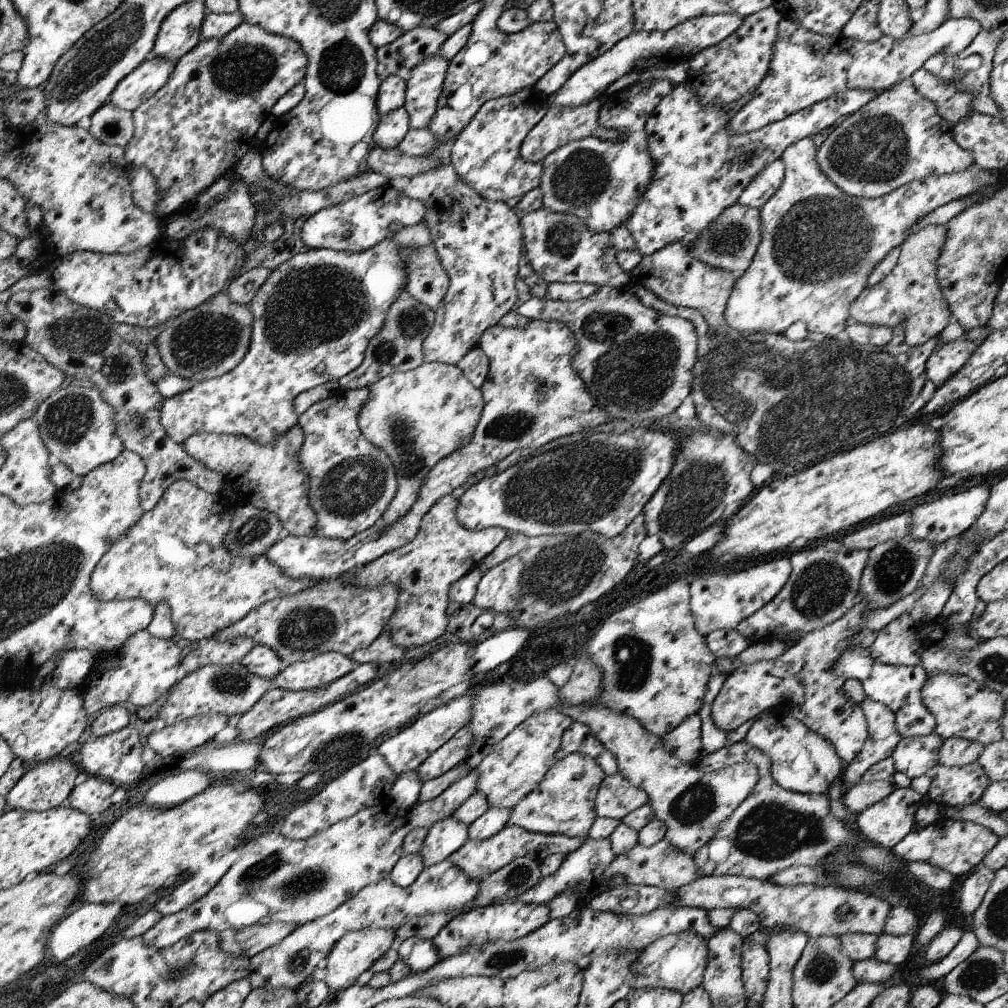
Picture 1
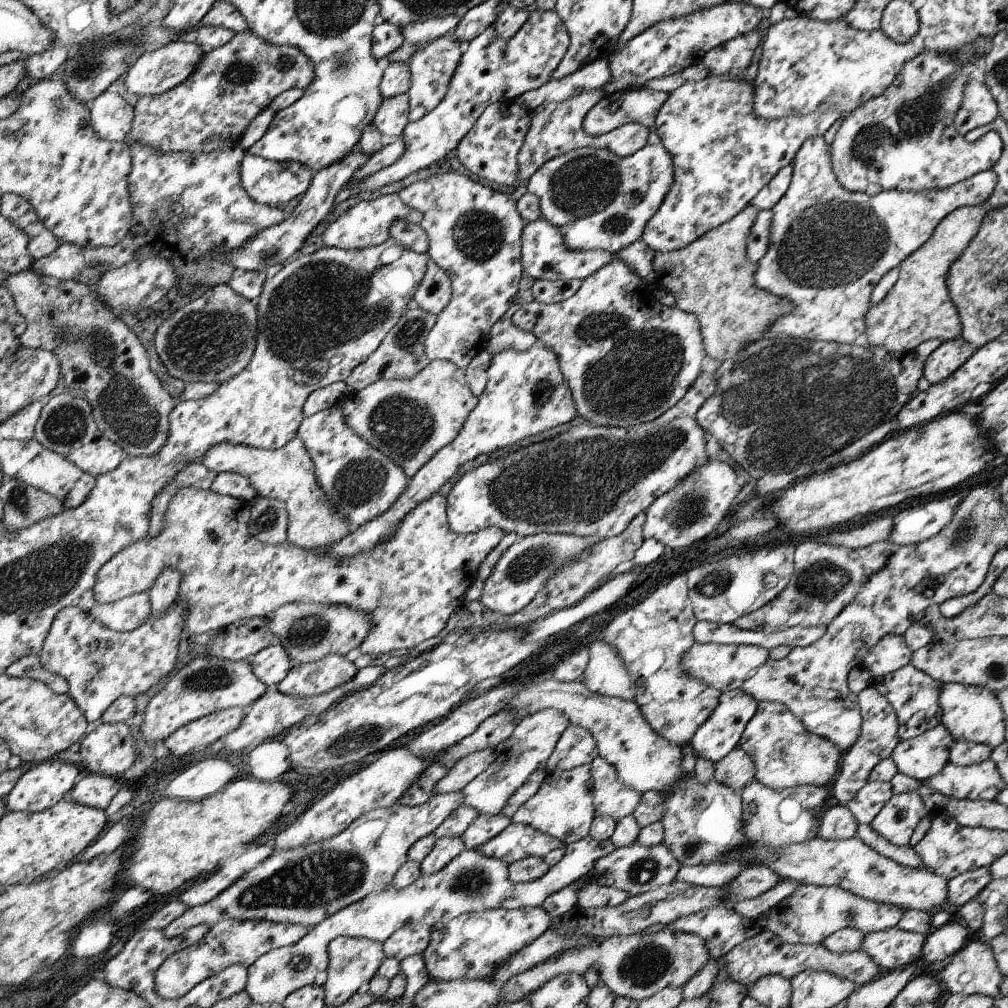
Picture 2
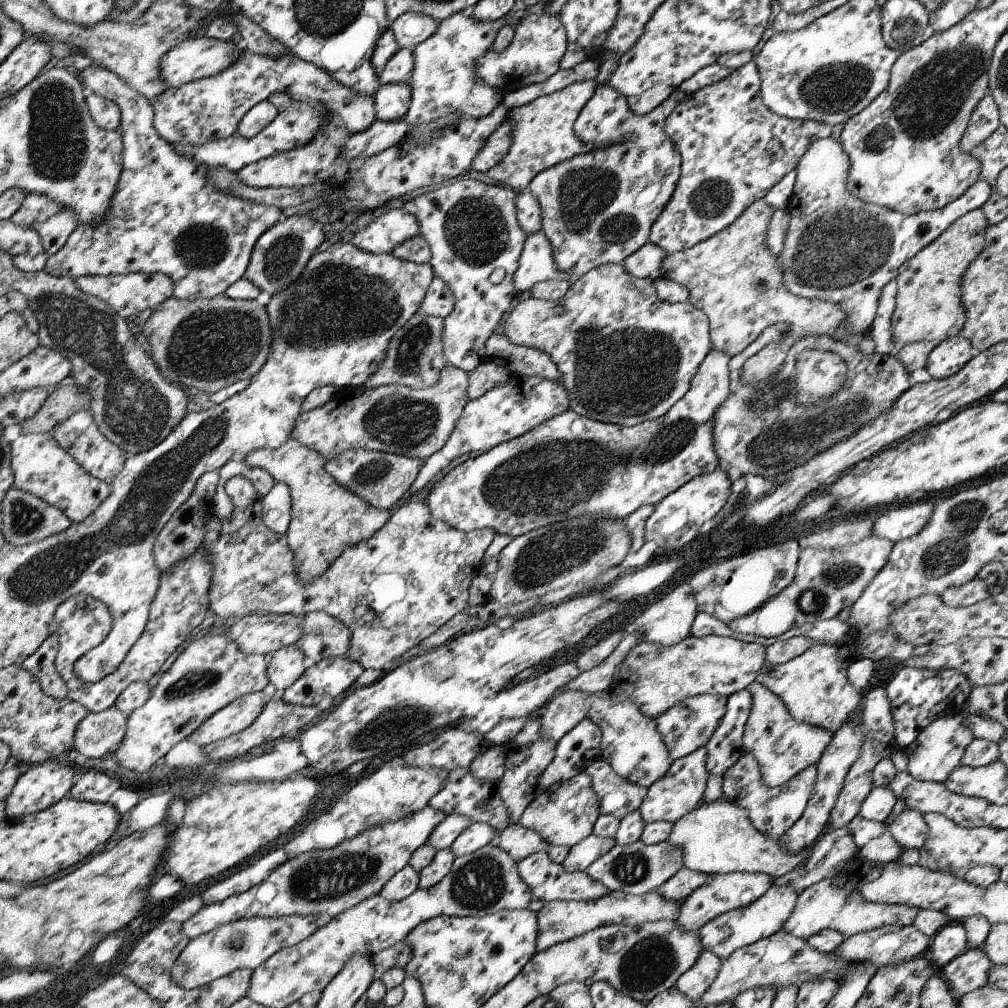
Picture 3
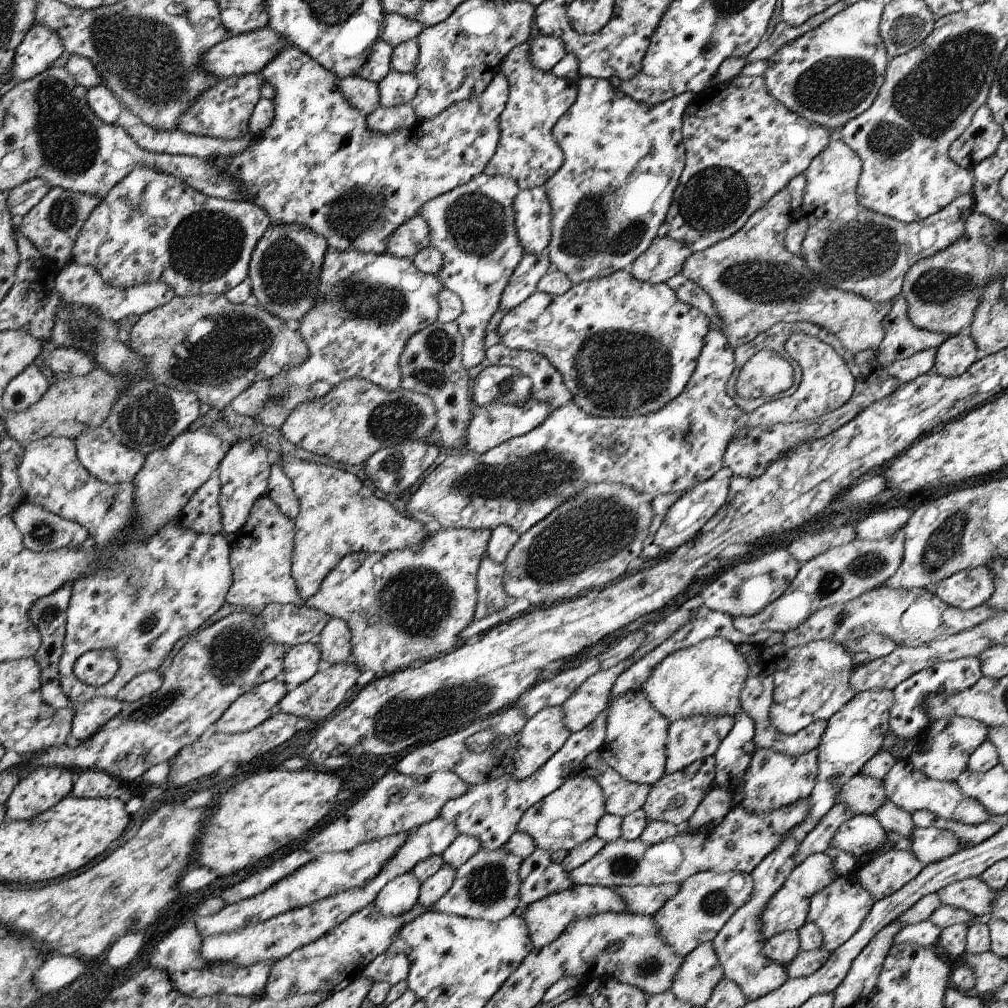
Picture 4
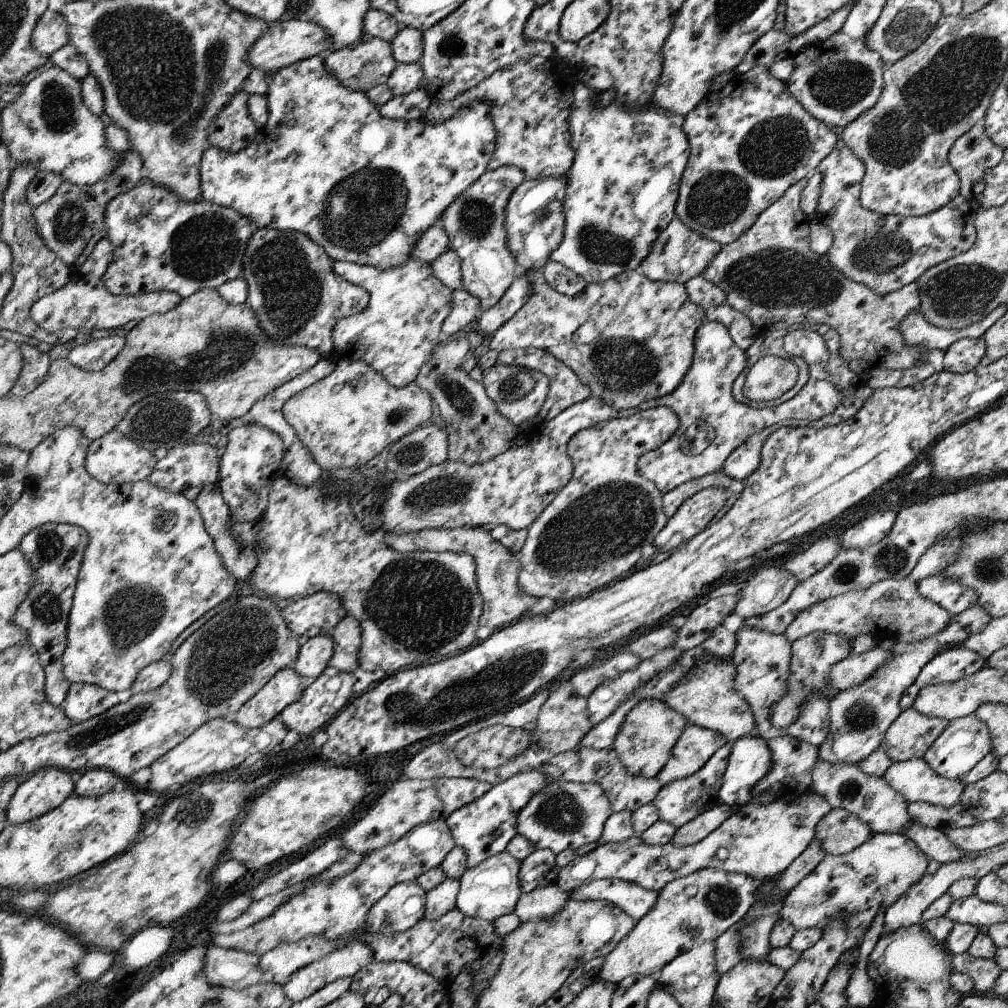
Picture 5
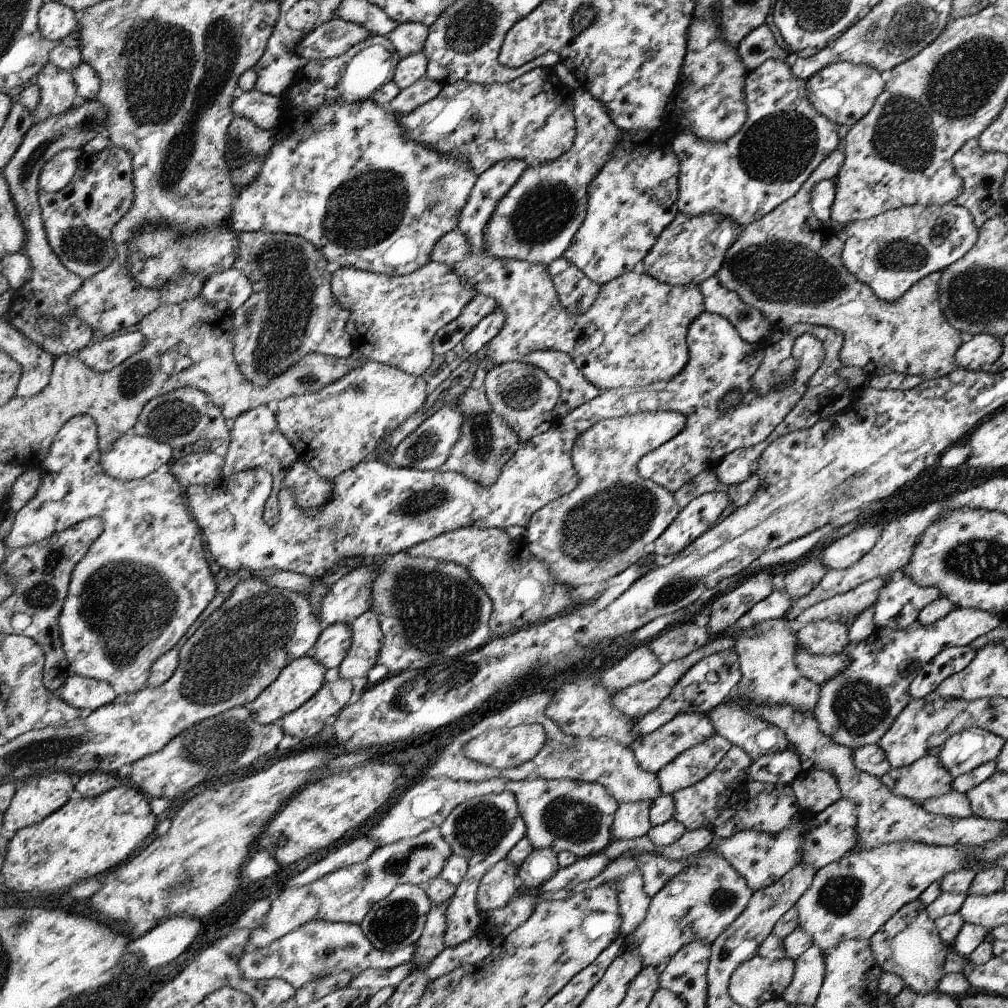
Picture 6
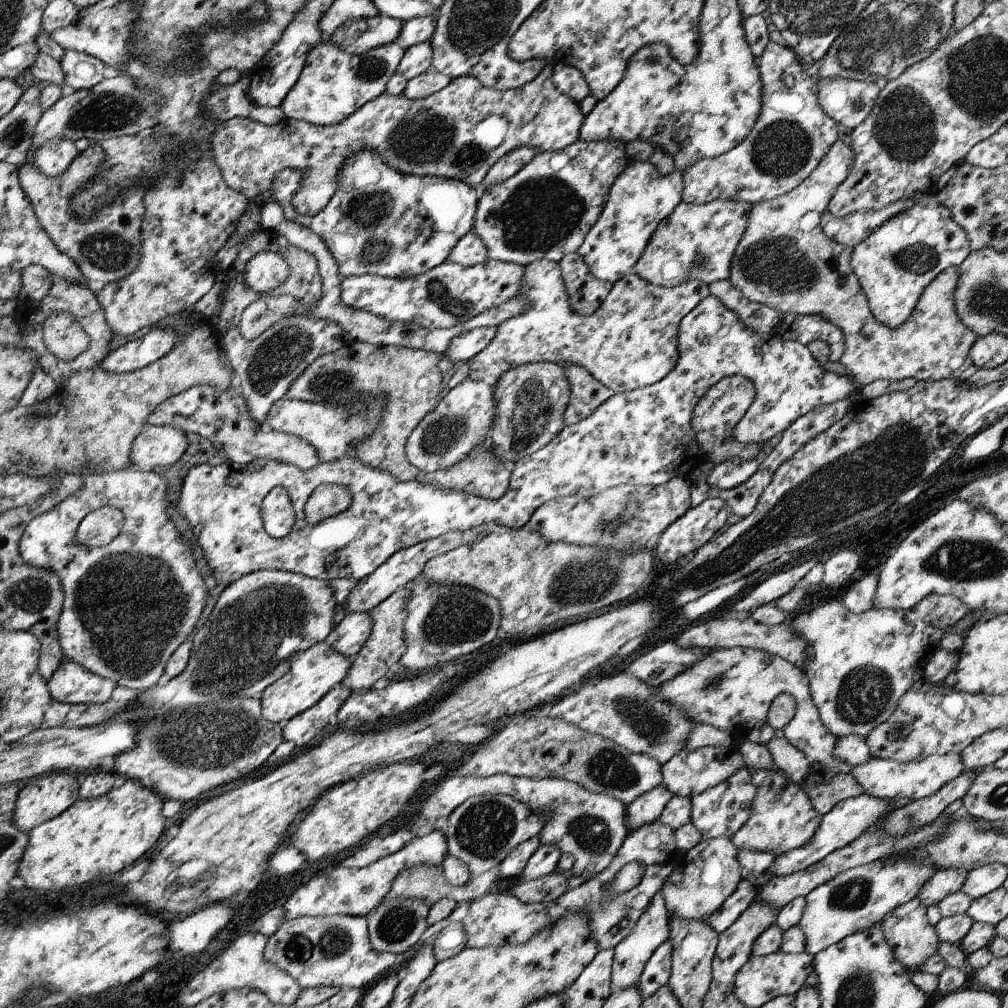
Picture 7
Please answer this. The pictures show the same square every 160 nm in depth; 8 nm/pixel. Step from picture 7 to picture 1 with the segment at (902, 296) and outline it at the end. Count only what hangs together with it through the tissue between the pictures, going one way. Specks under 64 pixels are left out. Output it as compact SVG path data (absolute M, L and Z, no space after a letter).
M808 137L790 146L780 158L785 164L785 177L778 192L760 209L764 210L764 242L759 244L756 262L751 262L752 270L738 278L729 298L725 311L727 328L782 334L794 322L804 322L810 334L822 332L826 338L834 338L852 320L851 306L866 292L869 274L891 250L902 246L915 233L919 220L949 202L966 198L982 187L996 185L1001 177L998 172L974 163L959 173L916 179L883 197L869 199L840 190L824 174L817 154L812 137Z

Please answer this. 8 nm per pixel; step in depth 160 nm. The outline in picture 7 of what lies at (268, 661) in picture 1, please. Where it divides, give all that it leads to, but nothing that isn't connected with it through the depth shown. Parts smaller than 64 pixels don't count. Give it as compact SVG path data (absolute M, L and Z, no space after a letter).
M346 613L334 631L333 649L354 660L371 638L373 618L370 613Z

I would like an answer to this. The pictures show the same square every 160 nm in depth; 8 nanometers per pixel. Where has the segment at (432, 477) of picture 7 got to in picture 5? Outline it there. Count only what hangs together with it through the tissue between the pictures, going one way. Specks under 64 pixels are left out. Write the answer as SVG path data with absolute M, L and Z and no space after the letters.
M454 289L452 292L452 312L448 314L446 320L442 323L441 333L439 334L439 344L433 356L426 365L423 366L419 376L415 379L420 388L426 389L432 394L436 404L440 407L441 414L444 418L444 428L449 432L449 445L447 458L454 462L468 463L469 465L484 464L500 457L511 449L511 446L517 441L519 428L506 416L503 415L495 402L488 396L485 386L481 381L475 381L464 371L461 371L460 365L468 356L470 346L467 340L457 340L455 334L458 334L465 326L468 326L473 320L477 320L480 313L481 300L472 296L468 291Z

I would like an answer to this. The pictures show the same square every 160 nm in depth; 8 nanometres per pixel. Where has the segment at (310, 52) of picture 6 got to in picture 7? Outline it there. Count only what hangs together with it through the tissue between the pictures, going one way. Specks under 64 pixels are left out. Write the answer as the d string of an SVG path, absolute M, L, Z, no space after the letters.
M378 14L369 19L350 19L342 22L341 28L325 39L339 42L349 53L359 55L373 48L394 43L402 27L401 20Z

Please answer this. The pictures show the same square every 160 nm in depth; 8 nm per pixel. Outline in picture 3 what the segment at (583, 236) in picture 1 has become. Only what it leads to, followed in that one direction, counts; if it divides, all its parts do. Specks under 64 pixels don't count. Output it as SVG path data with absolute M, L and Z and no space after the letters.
M540 230L528 235L518 272L515 273L515 289L518 293L528 292L537 283L548 279L566 279L570 283L576 280L556 268L550 241Z

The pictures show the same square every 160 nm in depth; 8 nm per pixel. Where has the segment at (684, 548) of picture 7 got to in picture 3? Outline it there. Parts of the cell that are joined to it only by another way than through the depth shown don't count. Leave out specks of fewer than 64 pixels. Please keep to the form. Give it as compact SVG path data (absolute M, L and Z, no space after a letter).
M717 468L714 472L695 477L694 480L688 481L682 488L655 505L655 512L646 522L646 540L656 543L664 550L680 550L682 546L686 546L698 536L700 526L706 522L706 518L710 520L720 512L728 496L730 496L728 472Z

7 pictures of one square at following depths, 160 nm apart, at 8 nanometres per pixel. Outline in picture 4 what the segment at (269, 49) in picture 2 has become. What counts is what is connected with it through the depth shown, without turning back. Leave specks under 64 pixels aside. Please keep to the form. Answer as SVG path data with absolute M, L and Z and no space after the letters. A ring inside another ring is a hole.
M261 72L234 75L220 80L215 78L215 86L199 95L195 104L181 115L178 130L225 141L246 137L250 134L250 120L255 106L261 99L260 93L264 83L266 83L265 78ZM356 76L339 78L339 91L366 116L381 106L379 83L374 81Z

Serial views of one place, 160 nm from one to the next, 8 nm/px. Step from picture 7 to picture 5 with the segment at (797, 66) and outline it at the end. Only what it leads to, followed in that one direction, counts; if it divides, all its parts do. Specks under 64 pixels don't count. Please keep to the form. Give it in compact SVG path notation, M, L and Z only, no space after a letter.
M755 66L748 72L735 75L722 89L712 90L708 93L694 110L691 110L685 118L688 122L683 122L684 134L692 138L692 162L688 163L688 174L683 174L684 186L679 186L678 198L675 204L675 214L685 225L692 230L698 231L701 235L720 243L722 246L738 241L739 238L751 228L758 218L792 185L802 181L804 177L810 176L818 169L818 166L834 151L834 146L838 144L836 134L828 128L827 123L820 122L820 119L812 116L800 101L789 91L788 84L782 79L777 79L770 71L769 67Z

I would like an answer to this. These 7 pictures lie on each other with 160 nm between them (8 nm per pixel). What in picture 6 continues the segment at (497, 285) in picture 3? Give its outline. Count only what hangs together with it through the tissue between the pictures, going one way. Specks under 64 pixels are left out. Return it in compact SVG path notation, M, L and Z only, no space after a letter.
M508 159L503 161L498 161L495 165L492 165L490 169L477 176L478 182L474 186L474 190L467 202L461 216L460 216L460 226L458 230L462 231L469 240L472 246L472 255L485 255L487 251L485 250L484 242L484 228L494 212L496 203L510 190L510 187L526 172L528 166L524 159Z

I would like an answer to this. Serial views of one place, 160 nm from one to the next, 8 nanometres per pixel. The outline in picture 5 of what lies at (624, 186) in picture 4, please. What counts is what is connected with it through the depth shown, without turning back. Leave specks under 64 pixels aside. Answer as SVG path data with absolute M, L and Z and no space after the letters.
M573 82L573 105L570 106L570 116L568 116L568 123L570 126L570 145L574 149L575 162L568 169L566 178L569 180L567 185L567 196L565 197L565 236L563 242L558 249L552 254L550 260L554 260L573 270L579 277L589 285L590 283L604 282L608 279L618 277L620 273L638 269L640 263L648 256L654 241L658 235L674 220L675 204L679 193L679 184L682 174L684 172L688 157L690 156L689 142L683 131L683 122L685 117L682 115L675 115L663 107L657 107L654 104L648 104L641 111L632 111L625 105L616 103L615 100L606 108L596 107L593 102L596 100L597 91L590 87L583 85L580 82Z

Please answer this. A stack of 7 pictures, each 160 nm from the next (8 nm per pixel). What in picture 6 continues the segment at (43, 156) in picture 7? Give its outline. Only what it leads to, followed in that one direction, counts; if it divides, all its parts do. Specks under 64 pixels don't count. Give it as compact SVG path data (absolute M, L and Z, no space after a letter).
M64 149L44 167L41 174L41 188L53 193L64 190L82 166L83 149Z

